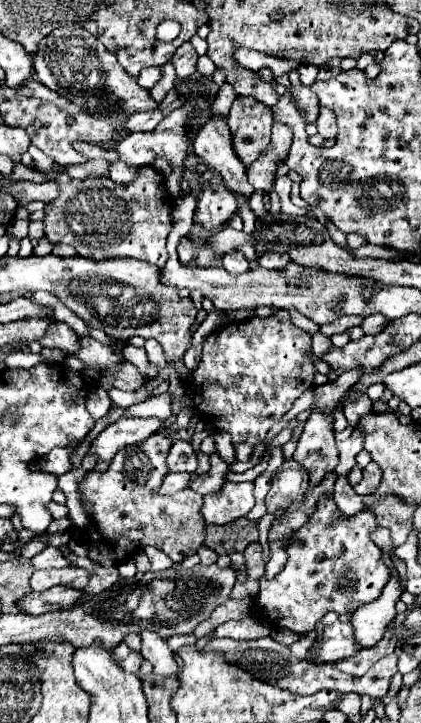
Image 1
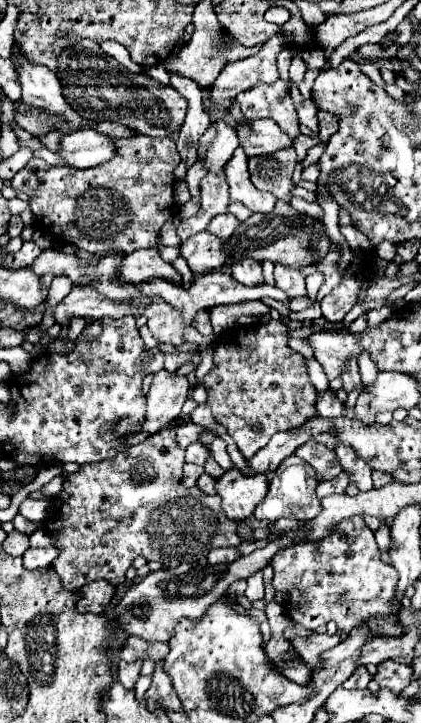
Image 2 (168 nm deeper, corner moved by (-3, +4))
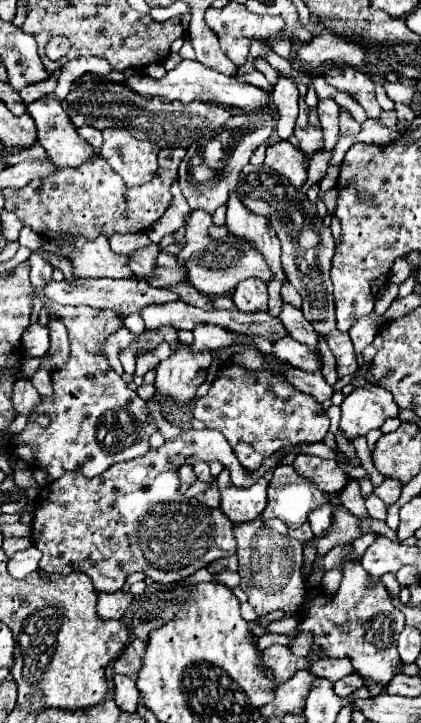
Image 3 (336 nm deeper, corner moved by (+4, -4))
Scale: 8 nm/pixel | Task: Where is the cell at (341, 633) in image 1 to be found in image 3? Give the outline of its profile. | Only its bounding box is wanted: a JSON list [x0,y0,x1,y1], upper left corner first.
[262,644,310,684]

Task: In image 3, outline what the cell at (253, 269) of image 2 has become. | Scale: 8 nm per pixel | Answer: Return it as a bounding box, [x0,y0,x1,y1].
[232,278,268,314]

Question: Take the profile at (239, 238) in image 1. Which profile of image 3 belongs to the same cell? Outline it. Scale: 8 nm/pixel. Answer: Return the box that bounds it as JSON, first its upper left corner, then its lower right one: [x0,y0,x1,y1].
[138,252,186,288]

